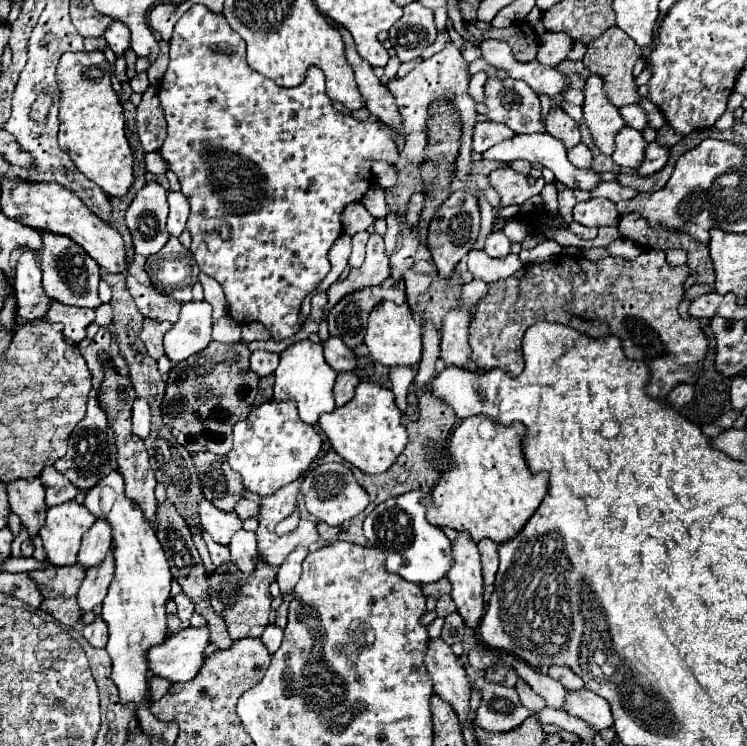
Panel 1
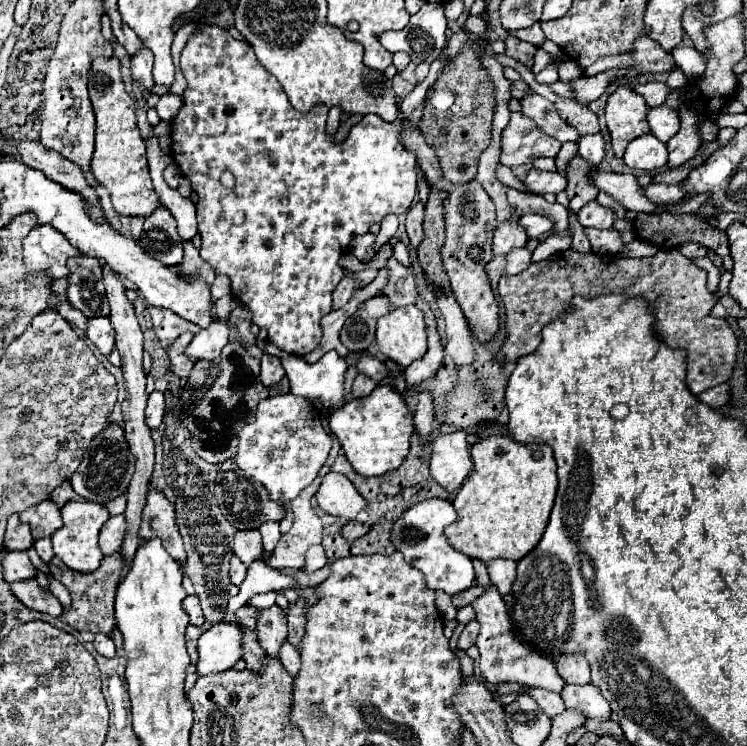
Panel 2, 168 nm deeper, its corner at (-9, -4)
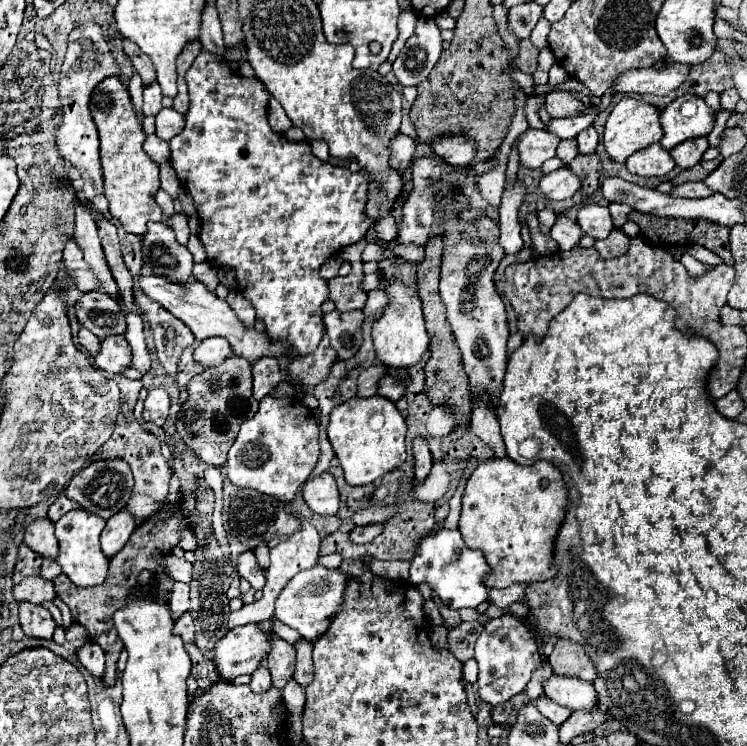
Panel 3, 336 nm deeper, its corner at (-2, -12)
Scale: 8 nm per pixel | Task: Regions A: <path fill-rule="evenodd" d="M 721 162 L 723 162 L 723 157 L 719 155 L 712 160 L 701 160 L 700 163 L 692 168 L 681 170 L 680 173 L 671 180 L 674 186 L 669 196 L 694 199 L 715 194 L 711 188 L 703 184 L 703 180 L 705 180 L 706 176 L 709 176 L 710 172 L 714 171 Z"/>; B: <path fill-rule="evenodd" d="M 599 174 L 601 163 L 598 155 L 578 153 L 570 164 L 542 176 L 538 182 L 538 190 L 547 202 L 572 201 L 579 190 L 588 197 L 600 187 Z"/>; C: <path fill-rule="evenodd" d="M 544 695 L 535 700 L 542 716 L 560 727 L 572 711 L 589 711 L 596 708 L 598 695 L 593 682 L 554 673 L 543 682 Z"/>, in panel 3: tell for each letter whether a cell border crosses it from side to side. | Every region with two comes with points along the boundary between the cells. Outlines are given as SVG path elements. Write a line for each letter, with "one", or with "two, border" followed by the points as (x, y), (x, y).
A: two, border (702, 181), (688, 181), (674, 185)
B: two, border (565, 166), (579, 177), (580, 189)
C: two, border (544, 695), (564, 705), (571, 711)

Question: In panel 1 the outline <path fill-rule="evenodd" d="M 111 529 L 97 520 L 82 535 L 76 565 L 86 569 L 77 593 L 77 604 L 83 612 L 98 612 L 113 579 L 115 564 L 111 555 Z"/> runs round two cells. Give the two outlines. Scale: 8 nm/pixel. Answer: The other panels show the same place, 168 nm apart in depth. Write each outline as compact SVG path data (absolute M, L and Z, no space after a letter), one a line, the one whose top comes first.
M96 519L90 529L82 535L76 565L89 570L97 564L102 564L111 551L111 546L110 525L104 520Z
M111 551L108 552L102 564L97 564L83 577L77 593L77 604L83 612L98 612L108 592L110 581L113 579L115 564Z

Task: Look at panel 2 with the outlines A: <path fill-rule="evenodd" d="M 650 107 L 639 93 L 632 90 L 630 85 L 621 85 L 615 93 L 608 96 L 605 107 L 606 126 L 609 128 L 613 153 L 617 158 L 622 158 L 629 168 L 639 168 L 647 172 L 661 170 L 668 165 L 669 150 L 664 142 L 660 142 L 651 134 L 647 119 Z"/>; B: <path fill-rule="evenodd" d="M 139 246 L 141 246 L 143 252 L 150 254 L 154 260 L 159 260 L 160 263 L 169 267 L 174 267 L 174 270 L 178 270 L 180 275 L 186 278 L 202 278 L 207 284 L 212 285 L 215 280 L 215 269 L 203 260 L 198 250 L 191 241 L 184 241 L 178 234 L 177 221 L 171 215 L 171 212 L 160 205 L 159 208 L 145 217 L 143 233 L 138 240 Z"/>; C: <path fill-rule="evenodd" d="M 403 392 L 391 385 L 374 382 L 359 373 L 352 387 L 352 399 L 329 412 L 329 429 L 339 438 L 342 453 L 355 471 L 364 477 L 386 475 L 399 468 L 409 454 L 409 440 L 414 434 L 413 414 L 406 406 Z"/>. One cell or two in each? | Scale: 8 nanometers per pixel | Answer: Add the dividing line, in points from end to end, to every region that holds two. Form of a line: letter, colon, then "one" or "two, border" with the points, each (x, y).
A: two, border (649, 133), (639, 135), (632, 140), (626, 146), (622, 157)
B: two, border (183, 240), (183, 257), (181, 262), (174, 267)
C: two, border (378, 385), (368, 394), (352, 398)

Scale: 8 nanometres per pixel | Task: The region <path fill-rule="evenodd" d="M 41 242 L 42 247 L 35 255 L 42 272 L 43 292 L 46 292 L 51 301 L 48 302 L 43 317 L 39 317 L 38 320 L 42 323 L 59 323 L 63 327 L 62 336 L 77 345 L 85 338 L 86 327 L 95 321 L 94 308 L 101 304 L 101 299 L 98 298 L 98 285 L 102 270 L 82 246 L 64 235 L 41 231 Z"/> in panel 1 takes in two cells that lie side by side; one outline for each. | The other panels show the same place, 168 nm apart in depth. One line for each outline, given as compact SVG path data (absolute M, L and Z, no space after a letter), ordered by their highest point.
M41 231L41 242L42 247L35 255L42 272L43 292L46 292L51 300L67 306L90 309L98 307L101 304L101 299L98 298L98 285L102 275L100 265L85 252L82 246L75 244L74 240L67 239L64 235Z
M51 300L48 302L47 311L38 320L42 323L59 323L63 327L62 336L77 345L85 338L86 327L95 321L94 311L94 309L67 306L56 300Z

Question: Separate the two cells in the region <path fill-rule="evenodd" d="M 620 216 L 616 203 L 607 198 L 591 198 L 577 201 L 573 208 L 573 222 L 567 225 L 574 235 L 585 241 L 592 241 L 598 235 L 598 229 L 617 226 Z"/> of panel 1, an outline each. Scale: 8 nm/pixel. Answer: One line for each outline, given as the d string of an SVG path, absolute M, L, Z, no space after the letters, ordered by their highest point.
M591 198L577 201L573 208L573 222L583 226L601 227L617 226L620 216L616 210L616 203L607 198Z
M577 222L567 225L567 229L571 230L578 238L589 242L598 235L598 228L583 226L583 224L578 224Z

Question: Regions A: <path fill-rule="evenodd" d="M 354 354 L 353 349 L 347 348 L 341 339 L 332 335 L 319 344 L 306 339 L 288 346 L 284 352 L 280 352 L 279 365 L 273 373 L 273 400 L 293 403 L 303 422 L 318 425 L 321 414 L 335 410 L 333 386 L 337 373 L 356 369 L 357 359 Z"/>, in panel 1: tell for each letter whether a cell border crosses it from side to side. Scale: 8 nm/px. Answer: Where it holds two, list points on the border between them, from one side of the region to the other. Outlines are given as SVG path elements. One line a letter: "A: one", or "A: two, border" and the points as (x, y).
A: two, border (321, 343), (322, 355), (336, 373)

